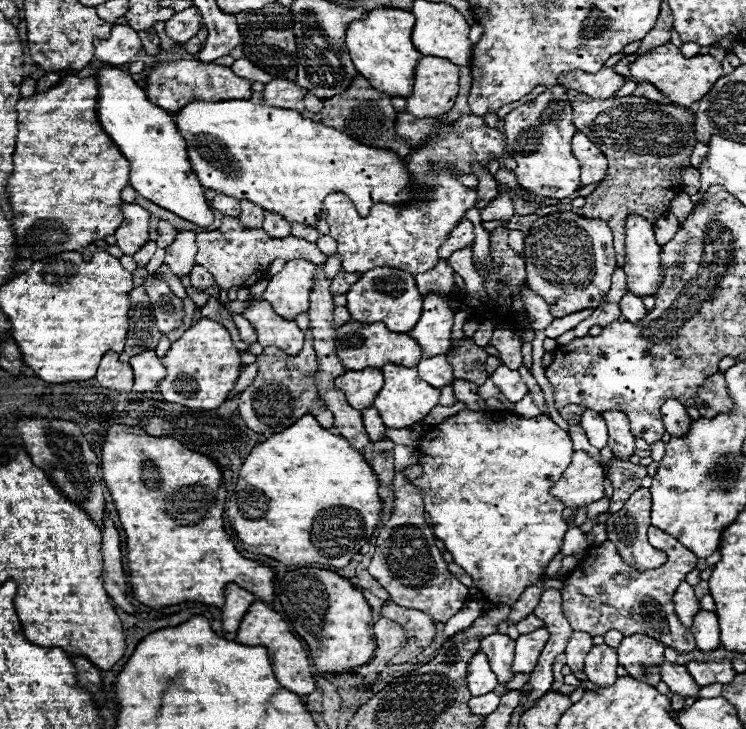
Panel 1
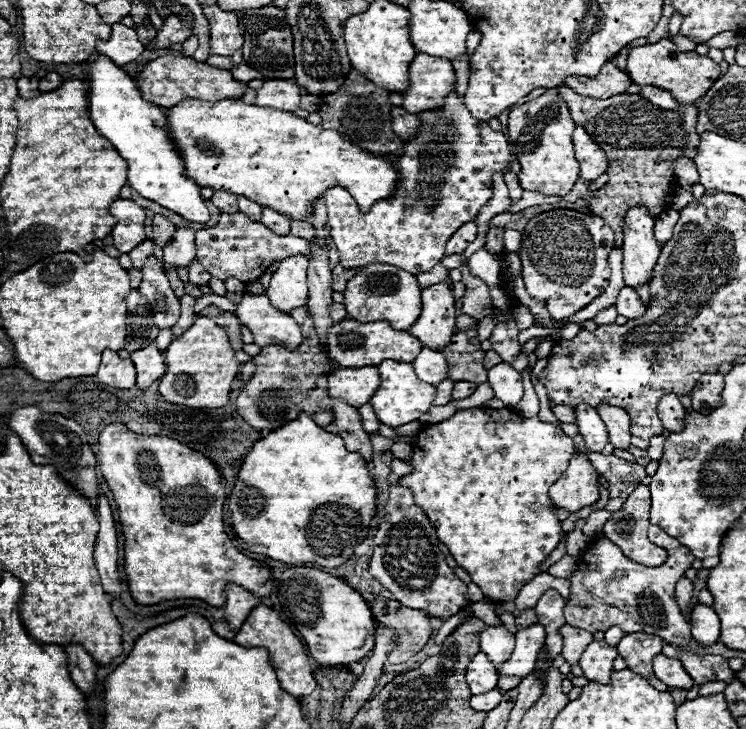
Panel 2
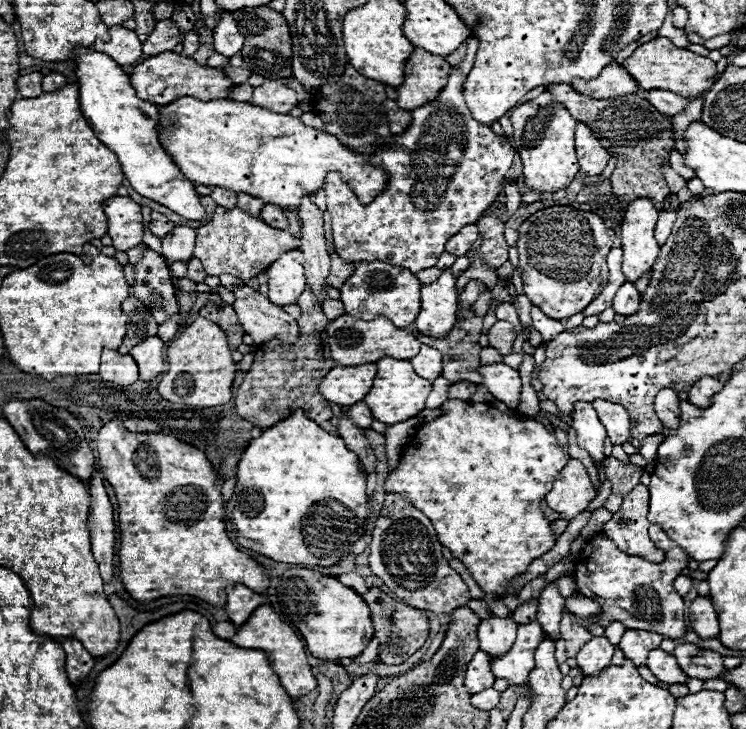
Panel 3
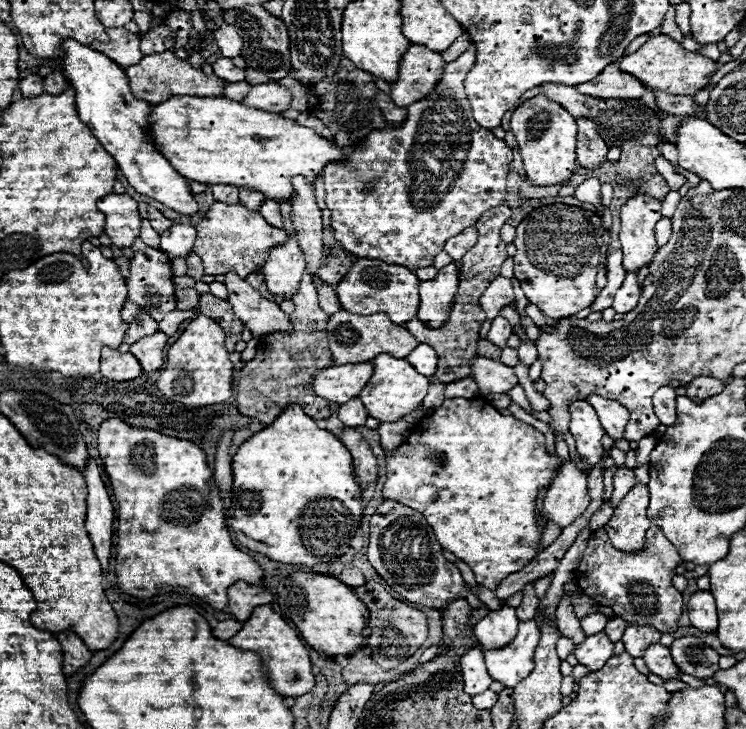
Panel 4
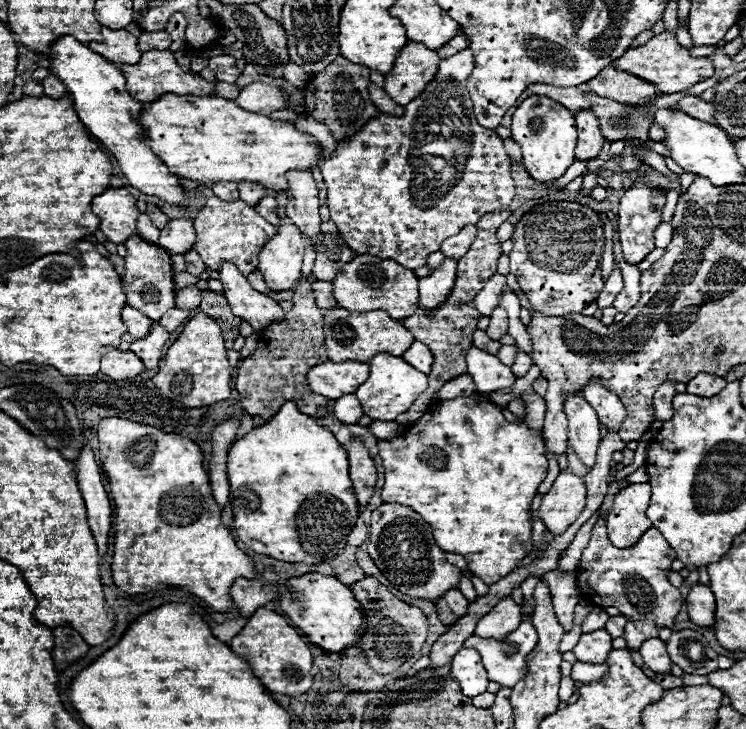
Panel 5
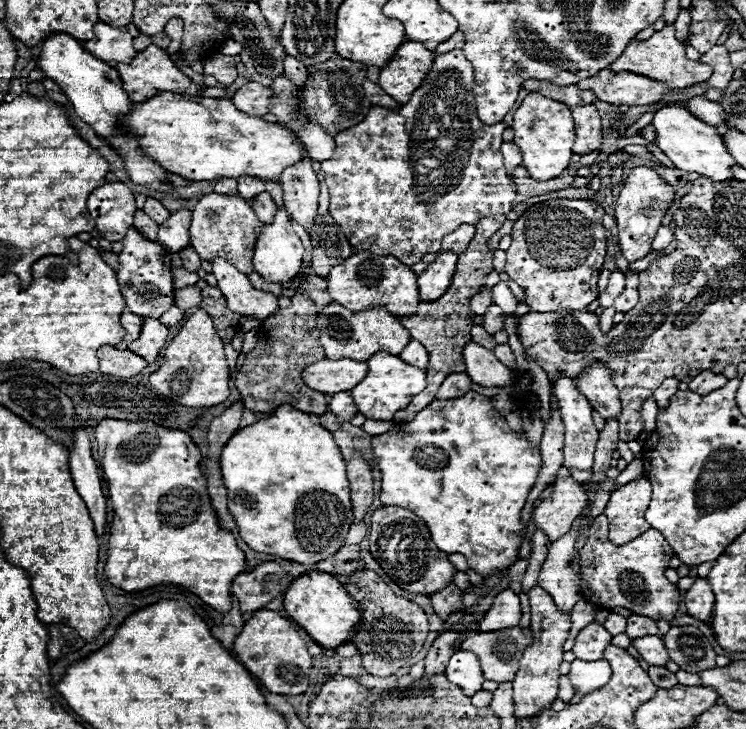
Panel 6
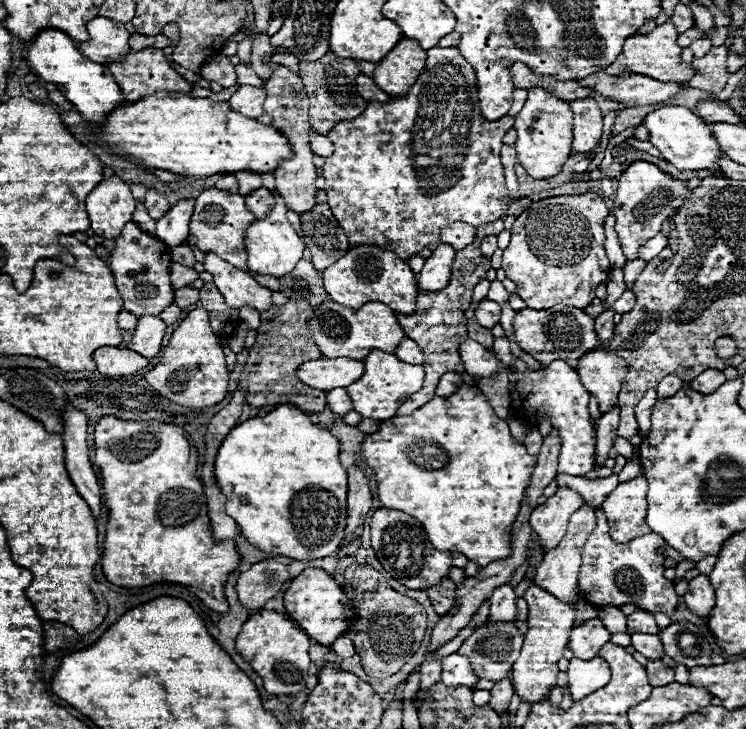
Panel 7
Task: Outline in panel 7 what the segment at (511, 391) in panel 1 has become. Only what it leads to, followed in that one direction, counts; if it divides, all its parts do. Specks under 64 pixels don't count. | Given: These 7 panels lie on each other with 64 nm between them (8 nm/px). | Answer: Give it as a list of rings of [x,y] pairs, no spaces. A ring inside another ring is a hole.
[[[466,340],[464,344],[460,344],[460,356],[464,360],[466,372],[474,378],[492,378],[500,372],[498,360],[474,340]]]

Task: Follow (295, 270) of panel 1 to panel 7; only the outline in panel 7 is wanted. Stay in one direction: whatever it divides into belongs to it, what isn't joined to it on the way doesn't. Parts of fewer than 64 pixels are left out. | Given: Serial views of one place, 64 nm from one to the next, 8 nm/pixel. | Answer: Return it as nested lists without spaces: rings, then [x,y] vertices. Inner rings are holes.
[[[274,196],[274,202],[276,204],[266,220],[256,220],[254,224],[250,224],[248,234],[246,234],[246,250],[248,250],[248,268],[252,268],[256,274],[280,278],[280,276],[290,274],[296,268],[298,260],[304,254],[304,242],[294,232],[294,228],[290,226],[286,218],[284,200],[280,196]]]

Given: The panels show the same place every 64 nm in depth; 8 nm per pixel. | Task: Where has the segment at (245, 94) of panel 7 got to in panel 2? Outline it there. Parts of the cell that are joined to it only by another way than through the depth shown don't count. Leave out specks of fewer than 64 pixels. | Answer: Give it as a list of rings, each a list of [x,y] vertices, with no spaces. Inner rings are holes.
[[[266,80],[258,90],[256,104],[294,112],[300,108],[302,94],[306,94],[306,90],[290,80]]]

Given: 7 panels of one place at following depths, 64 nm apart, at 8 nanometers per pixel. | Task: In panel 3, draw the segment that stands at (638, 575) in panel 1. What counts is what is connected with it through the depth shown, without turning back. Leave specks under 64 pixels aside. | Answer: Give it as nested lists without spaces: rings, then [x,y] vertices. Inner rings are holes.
[[[650,524],[650,540],[664,550],[666,558],[660,564],[646,562],[636,556],[628,556],[622,550],[616,548],[612,540],[608,540],[602,532],[592,536],[588,546],[580,552],[580,558],[574,568],[574,580],[576,580],[576,592],[592,598],[600,604],[602,612],[592,614],[586,618],[578,618],[578,624],[588,628],[592,622],[598,622],[600,626],[608,626],[612,622],[622,622],[626,630],[648,630],[662,634],[670,640],[682,638],[688,628],[684,624],[684,602],[674,590],[674,580],[680,576],[680,572],[688,566],[690,556],[676,546],[660,526]]]

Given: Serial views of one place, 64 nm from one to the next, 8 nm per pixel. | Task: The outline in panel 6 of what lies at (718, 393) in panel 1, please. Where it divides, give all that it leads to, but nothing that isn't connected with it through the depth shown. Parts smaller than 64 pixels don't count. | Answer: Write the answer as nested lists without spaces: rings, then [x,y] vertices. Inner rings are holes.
[[[704,370],[704,372],[700,372],[696,378],[692,378],[692,382],[690,382],[688,386],[690,386],[692,392],[704,396],[704,394],[710,394],[710,392],[722,388],[726,382],[728,382],[728,380],[726,380],[722,374],[712,374],[712,372]]]

